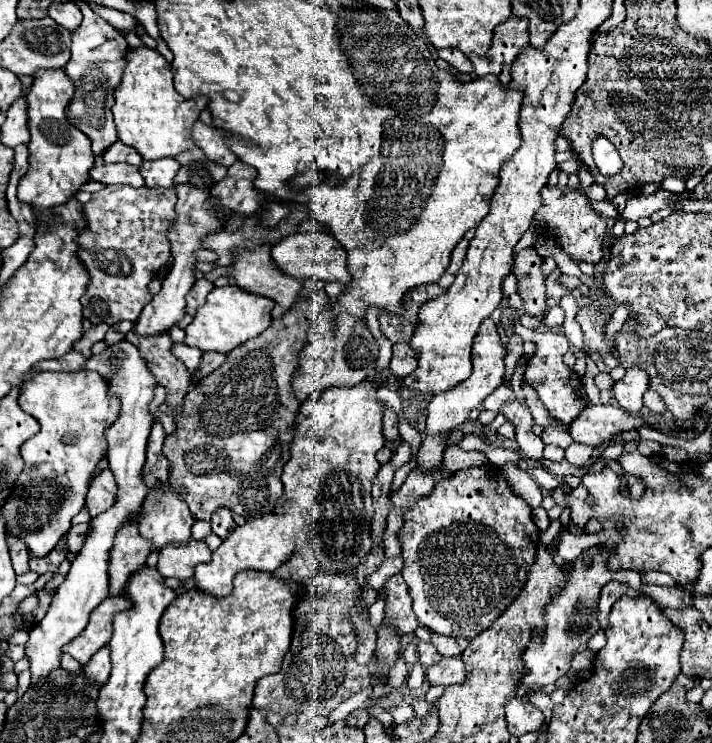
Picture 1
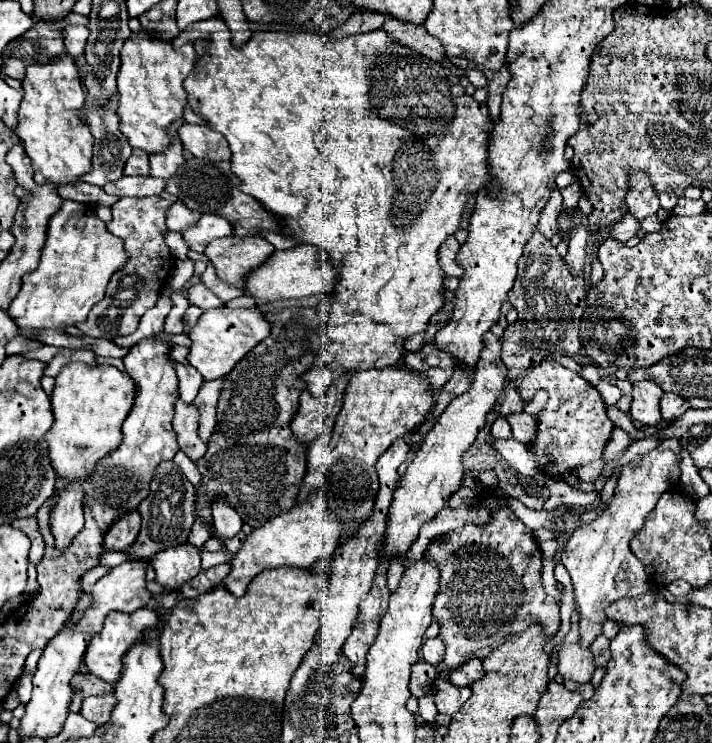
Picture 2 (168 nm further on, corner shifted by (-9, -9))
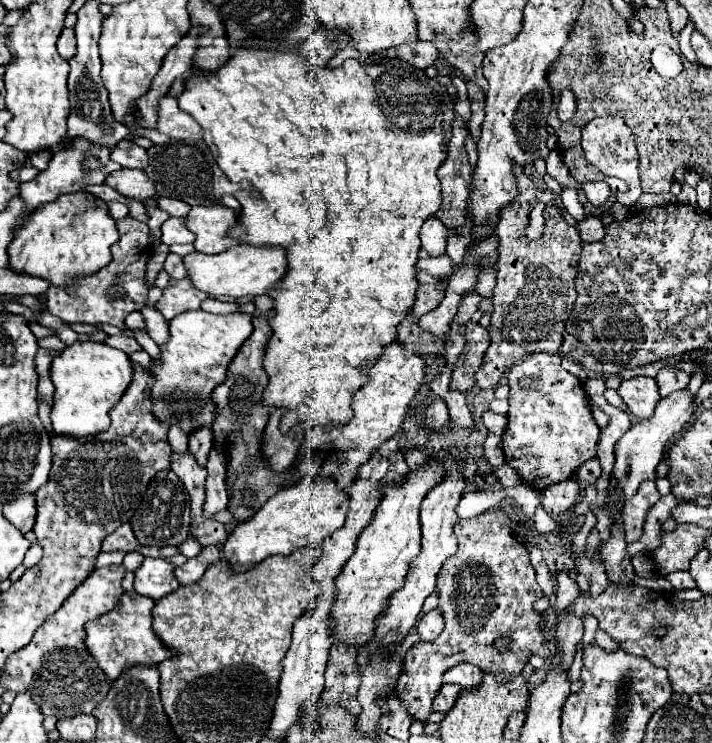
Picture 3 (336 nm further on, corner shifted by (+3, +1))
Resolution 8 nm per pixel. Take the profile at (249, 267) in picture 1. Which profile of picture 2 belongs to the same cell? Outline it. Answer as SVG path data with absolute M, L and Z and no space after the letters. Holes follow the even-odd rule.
M230 235L228 239L214 239L204 251L216 267L218 277L240 289L244 287L244 277L272 253L274 247L258 235L252 235L252 239L240 239L236 235Z

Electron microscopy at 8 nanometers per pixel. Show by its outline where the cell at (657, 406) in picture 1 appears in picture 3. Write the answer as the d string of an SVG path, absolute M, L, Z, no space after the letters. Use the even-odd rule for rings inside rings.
M664 367L664 369L660 369L660 373L656 375L656 381L658 381L658 391L660 391L660 397L668 397L670 393L684 389L684 387L688 385L690 377L688 377L686 373L680 373L678 369Z

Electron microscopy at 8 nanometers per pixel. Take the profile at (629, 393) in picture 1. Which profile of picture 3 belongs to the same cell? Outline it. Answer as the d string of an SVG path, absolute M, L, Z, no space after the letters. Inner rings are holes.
M632 377L624 379L618 387L618 395L624 399L628 413L638 419L648 419L660 401L656 381L652 377Z

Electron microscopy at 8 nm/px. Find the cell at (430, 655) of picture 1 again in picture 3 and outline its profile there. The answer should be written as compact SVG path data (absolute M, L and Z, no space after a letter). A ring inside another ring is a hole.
M438 609L422 615L418 621L418 635L422 641L432 641L432 637L436 639L442 633L442 629L444 629L444 619L440 617Z

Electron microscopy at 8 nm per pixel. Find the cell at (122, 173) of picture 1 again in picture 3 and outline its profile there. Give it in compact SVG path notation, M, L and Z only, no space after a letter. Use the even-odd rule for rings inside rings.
M140 169L114 171L106 177L104 185L110 185L118 193L122 193L124 197L130 197L130 199L136 199L142 203L146 203L148 199L152 199L156 195L152 179L146 173L142 173Z

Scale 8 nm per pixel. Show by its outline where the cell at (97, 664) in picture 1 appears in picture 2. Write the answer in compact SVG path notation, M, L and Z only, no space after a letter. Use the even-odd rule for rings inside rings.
M114 693L110 695L98 695L98 697L86 697L82 701L82 709L80 709L80 715L88 721L92 721L94 725L102 727L108 723L110 719L110 713L114 709L114 703L116 703L116 697Z

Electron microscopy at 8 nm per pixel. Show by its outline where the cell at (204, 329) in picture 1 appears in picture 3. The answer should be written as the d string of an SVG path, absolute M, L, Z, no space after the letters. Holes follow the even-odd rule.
M202 309L196 311L184 311L180 317L174 317L170 321L170 341L160 345L160 361L152 369L154 375L154 385L152 385L152 401L156 401L156 413L160 413L160 419L172 425L172 417L180 421L180 427L188 435L192 429L200 425L210 425L212 415L216 415L216 407L210 403L210 391L224 381L226 377L226 367L240 349L240 345L250 337L252 333L252 315L248 313L230 313L230 315L214 315L206 313Z

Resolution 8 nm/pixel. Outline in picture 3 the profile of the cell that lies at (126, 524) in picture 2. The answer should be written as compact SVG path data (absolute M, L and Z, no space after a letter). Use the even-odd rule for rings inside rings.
M130 523L120 525L114 533L110 533L110 535L102 541L102 551L116 551L116 549L122 549L122 551L126 551L126 553L140 549L140 543L136 541L136 537L134 537L134 533L132 533Z

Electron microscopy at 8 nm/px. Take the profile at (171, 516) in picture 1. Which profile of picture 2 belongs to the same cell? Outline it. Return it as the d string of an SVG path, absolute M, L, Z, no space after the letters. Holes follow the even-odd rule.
M192 545L172 547L154 555L150 563L156 571L156 583L172 593L200 573L200 551Z

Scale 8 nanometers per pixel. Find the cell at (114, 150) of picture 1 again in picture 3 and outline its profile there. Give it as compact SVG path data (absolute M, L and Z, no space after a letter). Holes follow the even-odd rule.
M122 139L112 149L112 161L126 167L126 169L146 169L148 155L146 155L146 149L130 143L128 139Z

